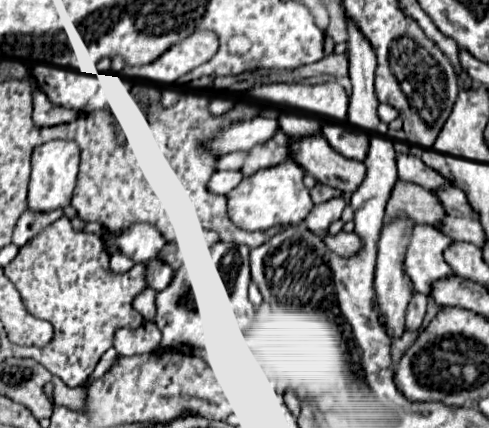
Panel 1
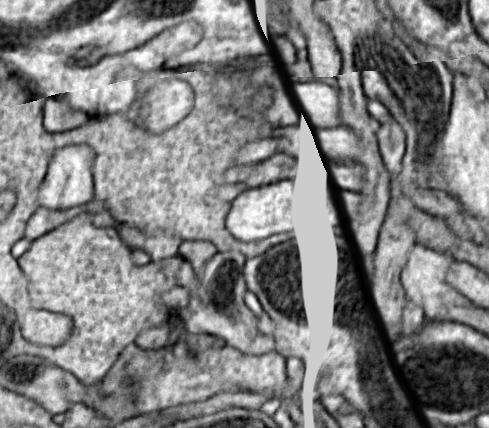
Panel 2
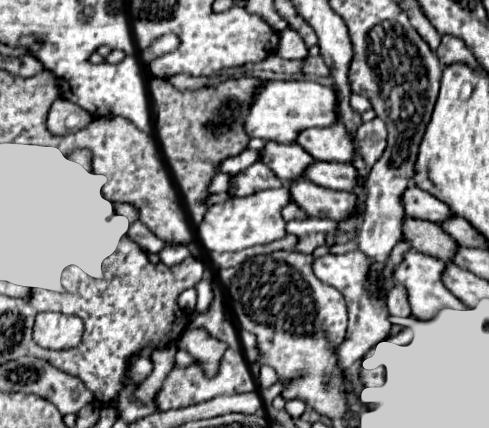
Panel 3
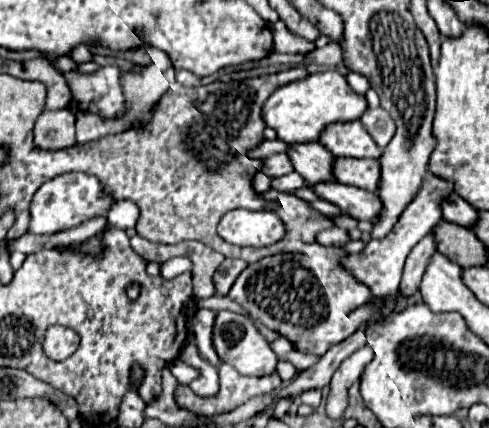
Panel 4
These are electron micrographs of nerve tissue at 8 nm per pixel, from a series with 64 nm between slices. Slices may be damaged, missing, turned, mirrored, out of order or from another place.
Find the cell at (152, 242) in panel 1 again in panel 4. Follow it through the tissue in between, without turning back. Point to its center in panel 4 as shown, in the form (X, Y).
(176, 267)

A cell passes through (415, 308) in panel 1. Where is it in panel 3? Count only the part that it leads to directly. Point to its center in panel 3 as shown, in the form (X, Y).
(398, 299)

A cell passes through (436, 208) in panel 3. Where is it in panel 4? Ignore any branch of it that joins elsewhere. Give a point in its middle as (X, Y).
(456, 210)

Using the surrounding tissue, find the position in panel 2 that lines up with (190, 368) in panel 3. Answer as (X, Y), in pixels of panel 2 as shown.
(190, 365)

